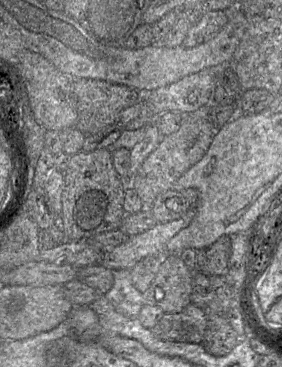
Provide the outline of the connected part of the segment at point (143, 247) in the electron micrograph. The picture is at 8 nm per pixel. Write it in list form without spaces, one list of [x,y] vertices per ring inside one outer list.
[[[195,207],[176,220],[156,223],[139,234],[131,235],[120,245],[103,250],[100,263],[111,270],[131,270],[149,255],[169,255],[165,254],[166,243],[187,227],[194,216]]]

